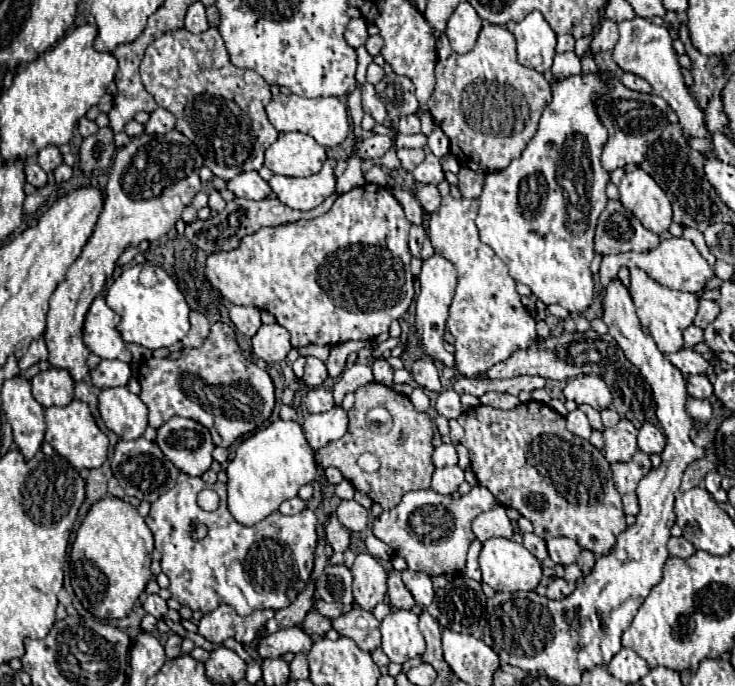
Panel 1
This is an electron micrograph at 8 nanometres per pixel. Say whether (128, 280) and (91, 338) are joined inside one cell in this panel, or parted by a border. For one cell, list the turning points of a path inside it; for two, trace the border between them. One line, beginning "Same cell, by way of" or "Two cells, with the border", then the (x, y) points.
Two cells, with the border (104, 293), (107, 305), (117, 315), (120, 315), (120, 321), (116, 328), (120, 333), (121, 339), (127, 344)

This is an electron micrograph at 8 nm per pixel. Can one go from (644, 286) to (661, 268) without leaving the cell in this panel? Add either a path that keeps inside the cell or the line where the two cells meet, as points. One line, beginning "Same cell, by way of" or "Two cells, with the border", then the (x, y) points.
Two cells, with the border (630, 270), (632, 268), (642, 269), (651, 279), (669, 289), (701, 294)

